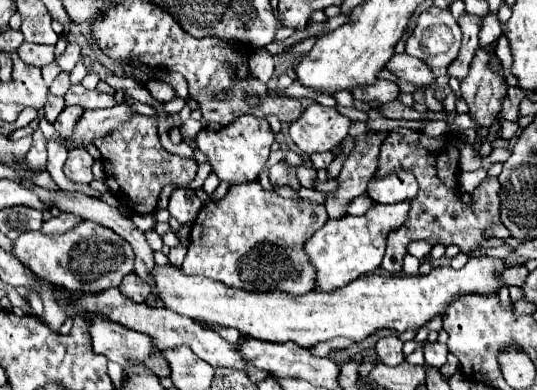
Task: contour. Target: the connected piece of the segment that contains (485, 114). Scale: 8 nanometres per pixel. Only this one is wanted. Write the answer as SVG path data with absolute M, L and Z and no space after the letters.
M494 45L480 47L468 77L462 81L462 97L470 107L470 115L476 117L480 137L488 135L488 127L494 123L494 115L502 109L508 85L504 77L490 69L490 53Z

